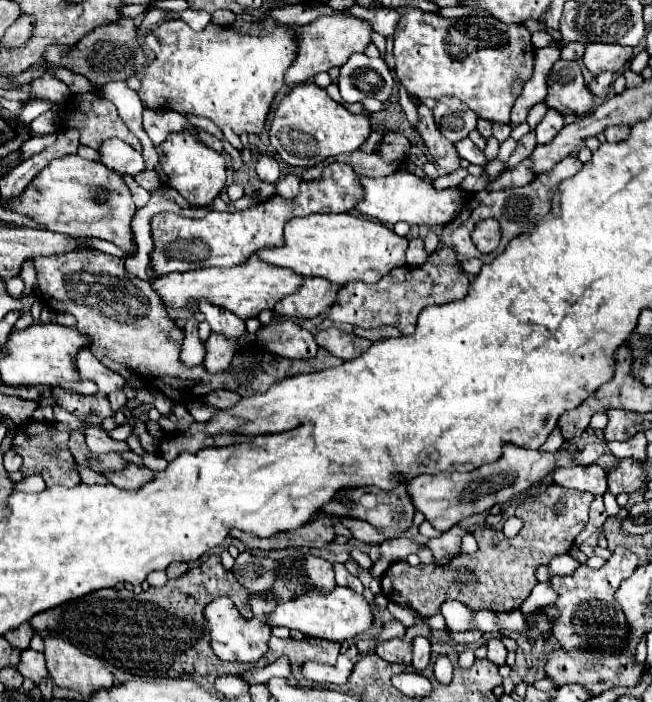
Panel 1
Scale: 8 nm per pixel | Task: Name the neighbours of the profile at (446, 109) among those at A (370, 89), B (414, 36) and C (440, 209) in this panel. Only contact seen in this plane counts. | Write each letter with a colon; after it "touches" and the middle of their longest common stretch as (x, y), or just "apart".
A: apart
B: touches (461, 102)
C: apart

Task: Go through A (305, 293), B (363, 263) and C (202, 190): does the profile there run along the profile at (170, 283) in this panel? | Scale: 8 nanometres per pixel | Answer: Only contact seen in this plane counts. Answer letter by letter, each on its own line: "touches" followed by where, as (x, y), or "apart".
A: touches (288, 294)
B: touches (278, 266)
C: apart

